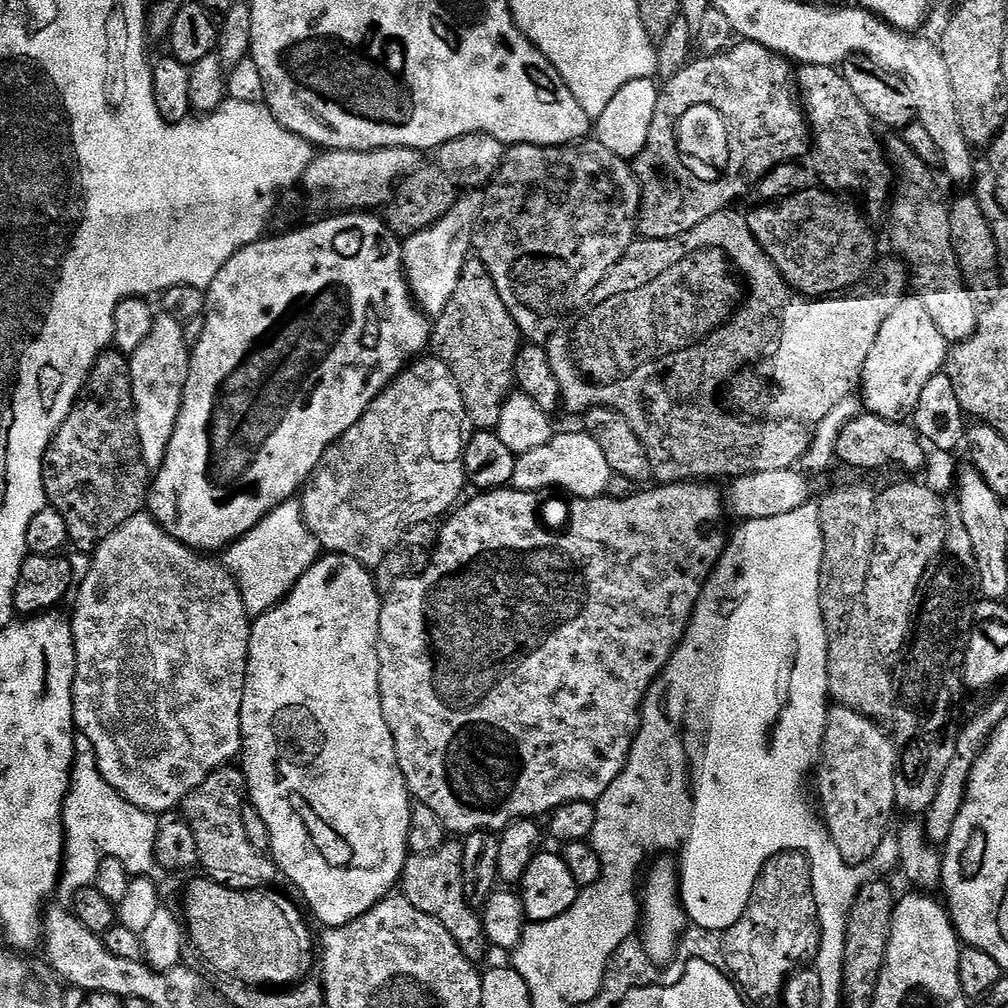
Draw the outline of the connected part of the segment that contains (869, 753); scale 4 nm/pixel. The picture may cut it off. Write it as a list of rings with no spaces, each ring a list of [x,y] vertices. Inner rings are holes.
[[[829,707],[824,744],[820,748],[820,758],[814,769],[814,796],[822,819],[828,826],[829,837],[837,843],[846,862],[852,865],[864,865],[874,854],[874,850],[878,850],[885,836],[889,835],[888,823],[892,820],[892,812],[897,811],[895,770],[898,749],[893,744],[893,737],[880,728],[883,727],[877,721],[858,714],[852,708]]]

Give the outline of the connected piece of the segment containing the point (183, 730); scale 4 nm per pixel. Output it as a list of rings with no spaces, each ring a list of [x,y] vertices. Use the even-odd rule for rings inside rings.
[[[141,514],[130,518],[121,528],[114,530],[114,534],[110,534],[100,544],[95,545],[92,556],[92,565],[88,568],[88,573],[84,576],[84,581],[79,581],[78,587],[74,592],[74,600],[76,596],[76,609],[70,615],[70,623],[72,625],[72,637],[74,638],[74,646],[76,647],[76,677],[74,678],[74,690],[72,691],[72,701],[74,702],[74,718],[76,719],[77,729],[82,733],[83,739],[88,740],[94,746],[94,754],[96,755],[96,766],[100,769],[102,778],[107,784],[113,788],[115,792],[120,793],[124,799],[128,800],[134,806],[138,806],[144,812],[153,814],[163,814],[173,811],[177,806],[183,805],[184,800],[189,794],[195,790],[199,784],[205,780],[212,772],[225,767],[229,762],[241,755],[242,741],[240,739],[240,719],[242,718],[242,694],[246,686],[246,678],[248,677],[248,643],[250,642],[250,634],[252,633],[252,620],[244,599],[240,593],[240,586],[236,583],[236,577],[224,567],[219,559],[213,558],[211,555],[205,554],[195,548],[188,547],[187,544],[177,539],[171,531],[167,532],[154,517],[149,514]]]

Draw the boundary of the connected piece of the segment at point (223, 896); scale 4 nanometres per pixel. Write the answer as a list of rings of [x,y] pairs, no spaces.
[[[208,878],[212,880],[192,880],[188,884],[188,889],[184,892],[184,914],[182,913],[183,923],[186,925],[187,935],[196,943],[198,951],[204,955],[204,960],[212,968],[217,968],[224,976],[233,976],[233,981],[247,984],[249,986],[292,986],[297,982],[305,979],[309,975],[308,972],[312,968],[312,963],[318,960],[318,944],[312,941],[312,932],[308,929],[308,924],[304,921],[305,913],[302,911],[301,905],[295,904],[292,900],[287,900],[284,896],[279,896],[276,892],[267,892],[264,886],[244,886],[248,888],[227,888],[224,884],[219,884],[219,879]]]

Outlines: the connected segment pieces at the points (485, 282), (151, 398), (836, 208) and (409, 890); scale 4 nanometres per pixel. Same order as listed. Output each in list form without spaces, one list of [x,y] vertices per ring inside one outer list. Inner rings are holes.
[[[469,260],[464,263],[458,290],[454,290],[454,298],[450,298],[442,315],[435,317],[430,348],[431,351],[436,351],[433,353],[448,365],[452,376],[458,382],[464,405],[468,408],[469,421],[477,429],[496,430],[504,403],[517,383],[515,362],[522,347],[522,333],[516,325],[516,319],[510,314],[506,302],[502,302],[498,294],[498,286],[494,286],[494,278],[489,274],[486,265],[480,268],[481,264],[483,263],[480,260],[477,264],[471,264]]]
[[[157,315],[150,334],[146,334],[146,342],[130,356],[138,438],[149,470],[163,468],[184,402],[188,366],[192,362],[190,340],[184,337],[184,328],[185,325],[174,316]]]
[[[805,190],[803,192],[795,192],[792,196],[782,196],[779,200],[775,202],[764,202],[759,206],[760,209],[756,213],[751,213],[748,216],[748,225],[750,230],[754,234],[754,238],[764,247],[764,251],[768,253],[768,259],[776,265],[776,269],[779,270],[780,275],[784,277],[785,281],[793,289],[796,288],[800,292],[805,292],[808,295],[808,298],[828,298],[833,294],[843,293],[845,290],[851,289],[848,288],[851,284],[856,284],[864,275],[868,272],[868,267],[872,264],[872,259],[876,256],[876,236],[872,233],[873,225],[869,223],[866,219],[865,213],[861,211],[859,207],[851,208],[844,200],[839,200],[841,198],[839,195],[833,194],[828,190],[819,190],[820,192],[812,192],[813,190]]]
[[[449,839],[432,852],[409,855],[404,863],[400,892],[415,909],[422,910],[446,924],[448,932],[463,950],[475,954],[487,949],[483,919],[465,898],[464,845],[459,839]]]

